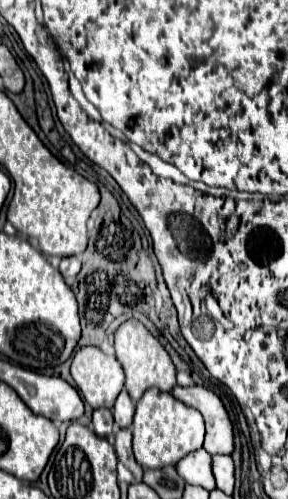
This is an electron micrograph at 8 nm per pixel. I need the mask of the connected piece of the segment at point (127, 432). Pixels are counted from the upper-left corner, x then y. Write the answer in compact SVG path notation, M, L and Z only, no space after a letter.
M117 429L115 431L115 451L119 461L133 473L135 481L141 481L143 467L135 461L133 451L131 451L131 429Z

